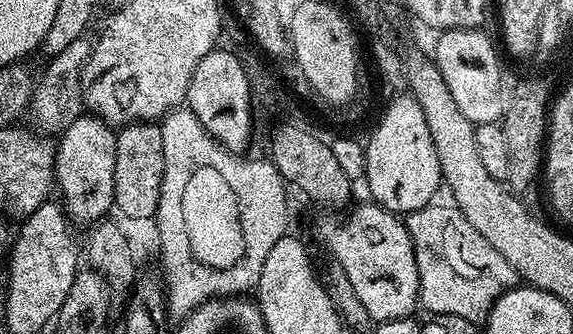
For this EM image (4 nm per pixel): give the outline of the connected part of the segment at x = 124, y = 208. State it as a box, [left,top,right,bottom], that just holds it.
[114,121,164,218]

